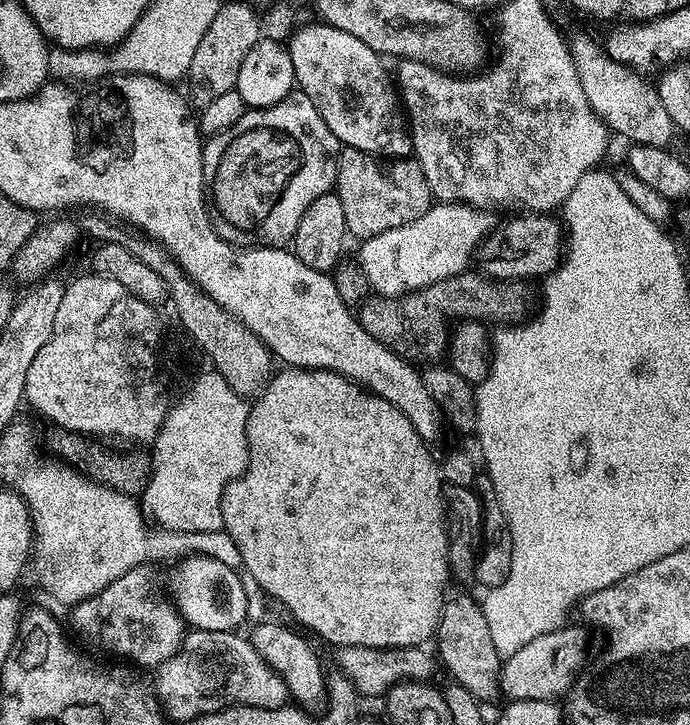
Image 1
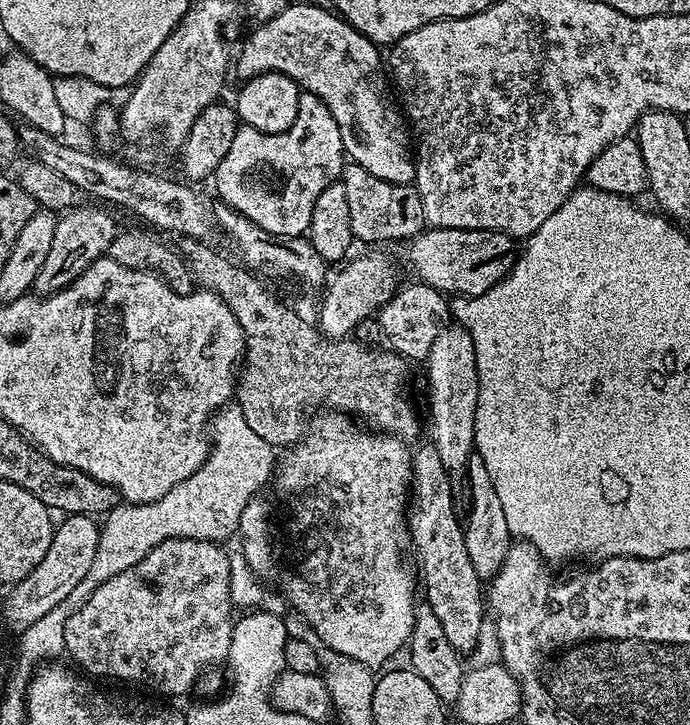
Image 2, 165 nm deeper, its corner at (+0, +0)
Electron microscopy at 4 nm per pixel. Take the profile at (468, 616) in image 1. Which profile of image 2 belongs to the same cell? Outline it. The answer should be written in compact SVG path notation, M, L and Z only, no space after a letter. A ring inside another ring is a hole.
M431 446L415 449L412 452L412 482L410 485L410 542L416 546L416 552L420 555L420 572L422 577L422 592L426 595L426 603L434 615L450 646L461 654L471 653L472 647L478 642L478 634L486 623L486 596L482 591L482 582L478 573L474 571L474 565L470 562L470 554L466 554L466 538L461 519L457 516L458 505L452 498L452 487L449 484L448 472L442 466L442 458L438 458L438 450Z

